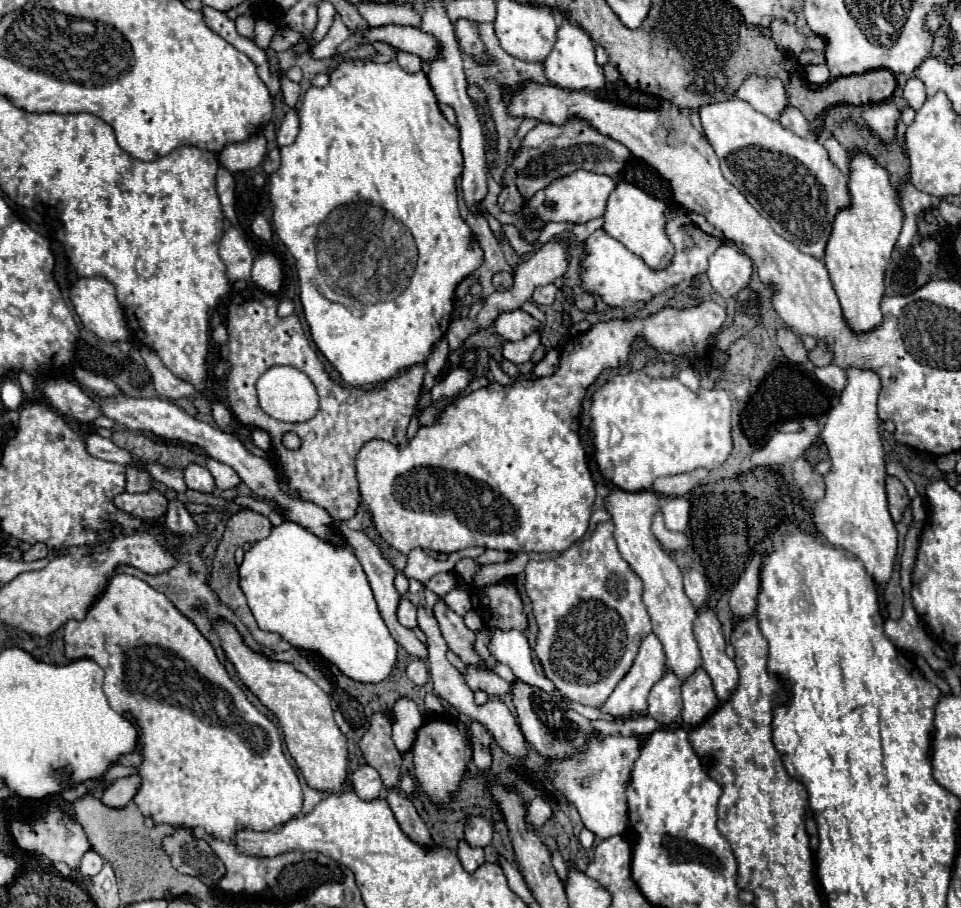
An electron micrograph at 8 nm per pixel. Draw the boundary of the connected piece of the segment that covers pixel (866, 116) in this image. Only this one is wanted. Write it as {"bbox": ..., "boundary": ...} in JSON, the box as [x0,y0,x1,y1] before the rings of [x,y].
{"bbox":[863,98,907,140],"boundary":[[[903,98],[887,100],[877,106],[871,106],[863,112],[863,122],[875,130],[883,140],[893,140],[895,138],[895,122],[899,120],[899,108],[907,106]]]}

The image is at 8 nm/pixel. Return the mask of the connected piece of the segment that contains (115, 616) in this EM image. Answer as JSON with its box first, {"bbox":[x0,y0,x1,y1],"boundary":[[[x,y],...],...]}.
{"bbox":[63,574,303,840],"boundary":[[[113,574],[111,580],[107,582],[105,590],[101,592],[101,596],[93,602],[93,606],[89,608],[87,616],[83,622],[77,620],[69,620],[63,628],[63,640],[65,640],[65,656],[67,660],[95,660],[103,670],[105,670],[105,682],[103,682],[103,692],[111,704],[111,708],[115,708],[115,712],[119,714],[127,714],[135,726],[139,728],[139,744],[141,744],[141,766],[139,770],[139,778],[141,778],[141,786],[133,798],[133,802],[139,806],[139,810],[143,812],[143,816],[149,816],[155,824],[171,824],[171,826],[187,826],[187,828],[197,828],[203,826],[207,830],[207,834],[221,838],[221,840],[231,840],[235,836],[237,830],[243,828],[251,828],[253,832],[265,832],[271,830],[279,824],[289,822],[293,816],[299,814],[301,804],[303,804],[303,792],[301,792],[301,784],[299,778],[293,770],[293,766],[287,762],[287,758],[283,756],[283,748],[281,748],[281,738],[277,734],[275,724],[263,716],[243,694],[243,690],[229,678],[225,666],[217,660],[211,644],[199,634],[199,630],[195,628],[193,622],[189,622],[161,592],[153,590],[147,582],[129,576],[129,574]]]}

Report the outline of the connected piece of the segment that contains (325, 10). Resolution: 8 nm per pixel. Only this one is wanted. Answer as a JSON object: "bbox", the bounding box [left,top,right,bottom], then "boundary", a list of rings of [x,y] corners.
{"bbox":[313,2,335,44],"boundary":[[[319,2],[319,22],[317,28],[313,32],[313,42],[317,44],[319,40],[323,40],[323,36],[329,32],[331,24],[333,24],[333,16],[335,16],[335,8],[329,2]]]}

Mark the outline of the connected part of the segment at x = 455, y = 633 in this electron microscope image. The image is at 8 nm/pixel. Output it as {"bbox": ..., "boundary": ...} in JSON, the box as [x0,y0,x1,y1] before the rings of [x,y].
{"bbox":[433,598,485,668],"boundary":[[[439,598],[437,600],[437,604],[433,606],[433,614],[435,614],[435,618],[437,618],[437,622],[439,622],[439,628],[441,628],[441,634],[443,634],[443,638],[445,638],[445,642],[447,642],[447,646],[465,662],[465,664],[475,664],[475,666],[481,666],[481,668],[485,668],[483,664],[481,664],[481,658],[475,654],[475,650],[473,650],[473,642],[475,642],[475,634],[465,626],[465,622],[463,622],[463,618],[461,616],[457,616],[445,602],[443,602],[443,598]]]}

